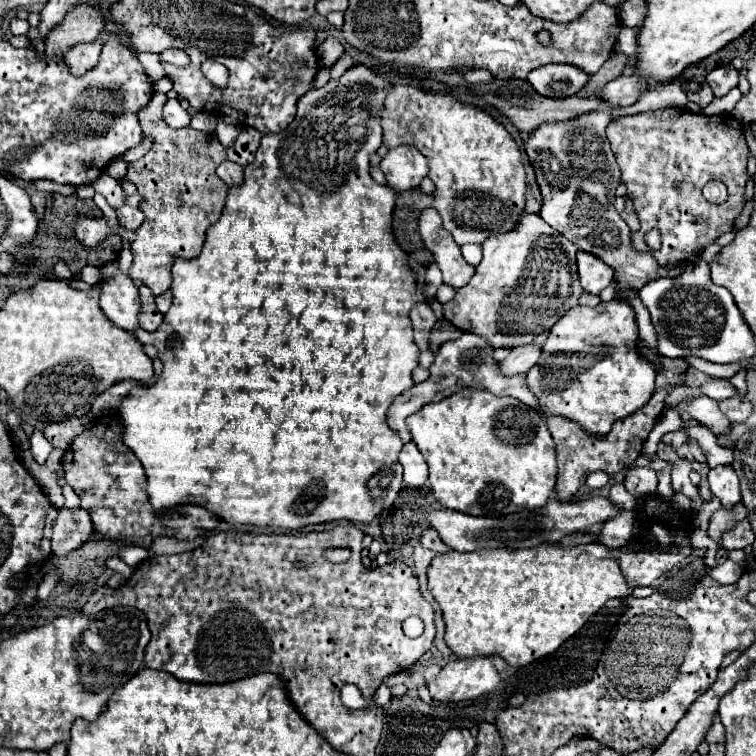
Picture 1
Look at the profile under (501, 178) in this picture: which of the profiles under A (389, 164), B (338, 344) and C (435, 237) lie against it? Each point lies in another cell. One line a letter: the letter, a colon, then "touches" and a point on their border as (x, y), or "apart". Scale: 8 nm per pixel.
A: touches (419, 151)
B: touches (381, 114)
C: touches (446, 227)

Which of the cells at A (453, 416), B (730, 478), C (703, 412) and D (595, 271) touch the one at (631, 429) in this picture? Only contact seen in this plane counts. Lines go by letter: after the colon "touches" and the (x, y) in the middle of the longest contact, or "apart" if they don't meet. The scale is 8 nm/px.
A: touches (555, 451)
B: apart
C: apart
D: apart

